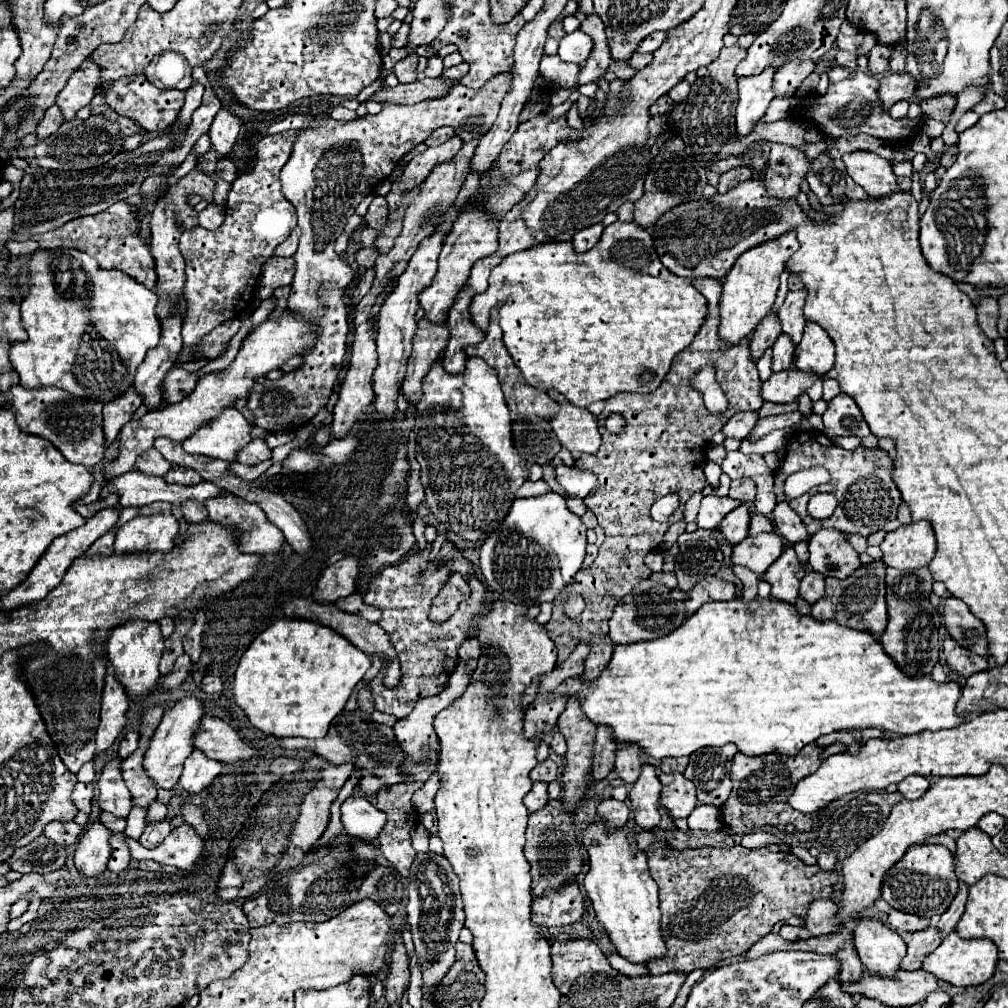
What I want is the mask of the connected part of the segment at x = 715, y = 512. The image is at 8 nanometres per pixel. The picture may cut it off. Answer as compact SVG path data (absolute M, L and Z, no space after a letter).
M708 495L702 499L700 503L700 513L698 513L698 527L702 529L716 529L718 523L732 511L736 509L740 503L736 499L730 497L718 497L718 495Z

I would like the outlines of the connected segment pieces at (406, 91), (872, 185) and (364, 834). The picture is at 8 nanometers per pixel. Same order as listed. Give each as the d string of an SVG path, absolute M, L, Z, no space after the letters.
M420 79L408 85L398 85L394 89L380 89L378 93L370 95L368 101L376 101L376 103L398 103L398 105L414 105L418 101L426 101L426 99L438 99L438 97L446 97L448 89L454 87L458 81L448 81L448 79Z
M852 151L842 159L848 175L868 193L868 197L880 199L898 191L892 165L880 155L870 151Z
M350 795L342 803L342 817L340 817L344 831L350 837L360 837L372 841L378 837L386 823L386 813L380 813L368 799L360 795Z

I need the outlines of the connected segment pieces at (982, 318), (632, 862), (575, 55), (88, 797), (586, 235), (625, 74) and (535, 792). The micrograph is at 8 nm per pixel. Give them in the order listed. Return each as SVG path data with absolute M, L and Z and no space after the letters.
M982 297L980 303L976 305L978 311L978 323L982 327L982 331L986 333L986 337L990 337L992 341L1000 337L996 323L998 323L998 303L990 297Z
M604 821L592 823L584 833L584 845L590 855L590 871L584 879L584 889L600 927L606 931L618 955L636 965L648 965L666 955L666 943L660 933L658 885L648 873L646 853L638 851L634 831L618 829L606 833Z
M578 29L578 31L562 37L558 55L560 55L562 61L568 61L568 63L582 63L582 61L586 61L590 57L592 47L594 47L592 37Z
M76 783L72 791L72 801L78 807L78 811L90 813L92 797L94 797L94 783Z
M598 223L598 225L592 225L590 229L578 231L578 233L574 235L574 239L572 239L574 251L576 251L576 253L586 253L586 251L590 251L590 249L598 243L598 239L600 239L600 235L602 235L602 229L604 229L604 225Z
M616 61L610 65L610 69L608 69L608 71L616 73L616 77L618 77L618 79L622 79L622 81L628 81L628 79L636 73L628 63L616 63Z
M534 783L532 789L530 789L530 793L524 797L524 803L526 803L526 807L528 807L530 813L542 809L548 801L550 801L550 797L546 793L546 783Z

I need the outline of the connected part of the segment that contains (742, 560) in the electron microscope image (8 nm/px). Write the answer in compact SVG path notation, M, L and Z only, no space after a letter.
M776 533L748 535L744 541L734 545L732 563L748 567L756 575L764 575L764 571L780 557L782 549L782 537Z

